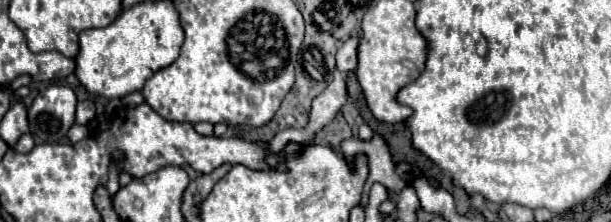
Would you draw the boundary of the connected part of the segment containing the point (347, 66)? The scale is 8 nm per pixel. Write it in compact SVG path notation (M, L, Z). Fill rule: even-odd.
M351 37L349 41L345 41L345 45L337 51L337 69L341 73L349 73L357 69L357 41L359 37Z

